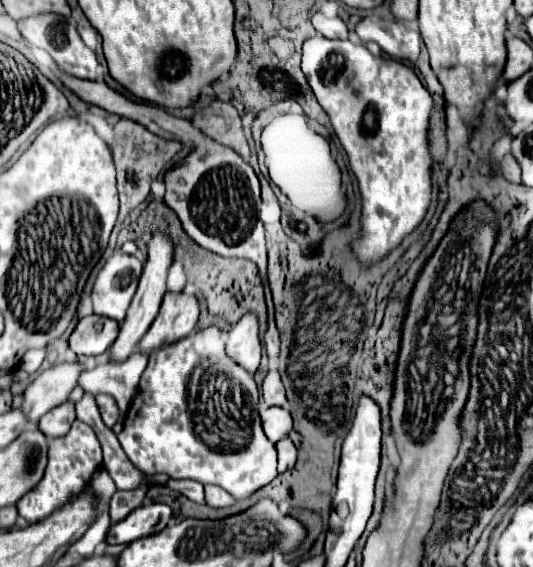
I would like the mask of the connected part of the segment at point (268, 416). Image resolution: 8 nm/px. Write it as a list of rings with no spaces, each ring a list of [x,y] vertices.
[[[270,406],[270,408],[260,410],[260,416],[262,416],[264,432],[272,442],[282,440],[292,430],[292,416],[290,416],[290,410],[286,408]]]

